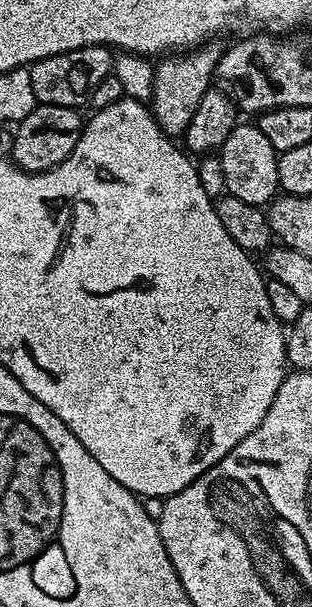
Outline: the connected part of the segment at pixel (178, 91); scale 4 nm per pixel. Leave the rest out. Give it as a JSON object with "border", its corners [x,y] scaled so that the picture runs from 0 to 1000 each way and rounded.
{"border":[[[638,76],[580,89],[535,91],[516,100],[522,105],[497,110],[487,183],[506,206],[548,227],[580,226],[593,219],[603,201],[615,201],[615,188],[628,188],[628,175],[641,175],[641,161],[654,161],[689,130],[705,86],[673,77],[686,76]]]}

